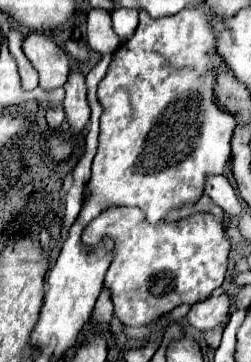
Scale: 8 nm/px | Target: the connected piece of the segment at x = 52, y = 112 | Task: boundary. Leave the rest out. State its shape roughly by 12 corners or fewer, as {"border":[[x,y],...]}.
{"border":[[46,110],[46,122],[52,130],[60,130],[64,110]]}

